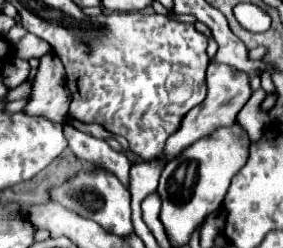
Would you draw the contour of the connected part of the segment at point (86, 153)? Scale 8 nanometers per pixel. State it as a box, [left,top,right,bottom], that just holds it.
[62,123,130,187]

